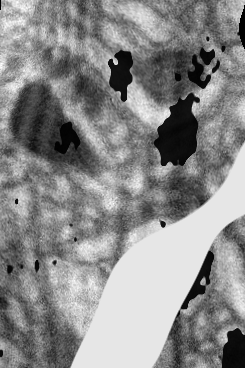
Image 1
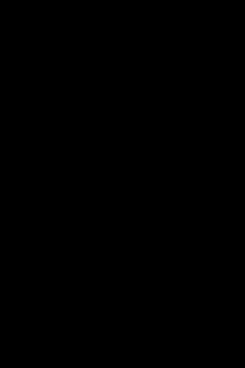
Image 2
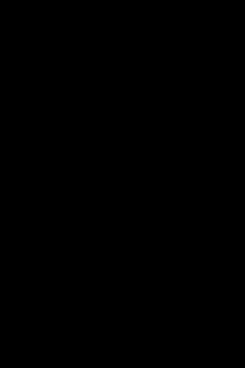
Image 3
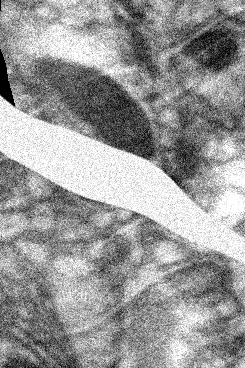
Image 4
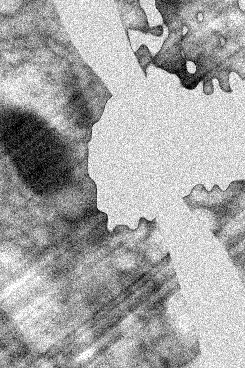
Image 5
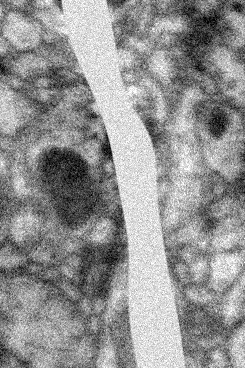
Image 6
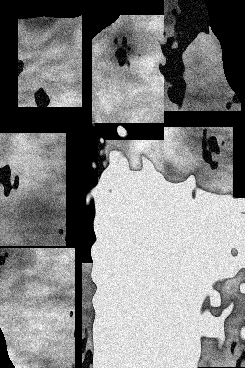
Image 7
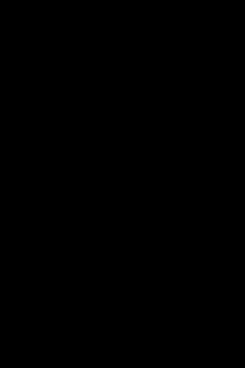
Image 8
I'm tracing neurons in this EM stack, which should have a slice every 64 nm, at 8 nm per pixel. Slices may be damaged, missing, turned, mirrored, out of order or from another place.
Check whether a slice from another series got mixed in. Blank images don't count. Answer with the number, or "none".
none

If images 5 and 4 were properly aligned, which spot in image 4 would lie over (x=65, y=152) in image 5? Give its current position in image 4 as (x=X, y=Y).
(x=138, y=119)

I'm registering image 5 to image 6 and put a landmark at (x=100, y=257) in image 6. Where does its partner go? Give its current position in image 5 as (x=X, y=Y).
(x=63, y=221)

